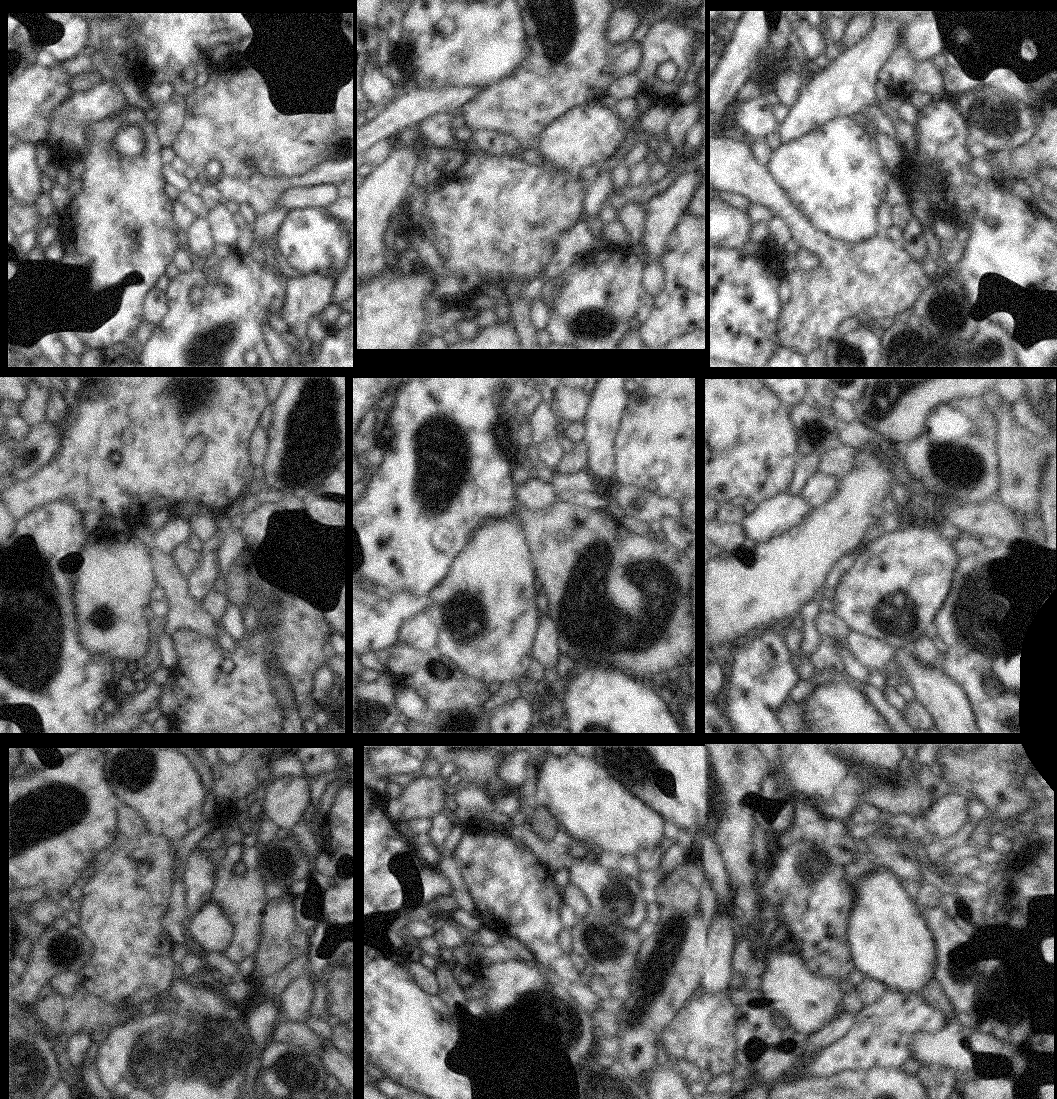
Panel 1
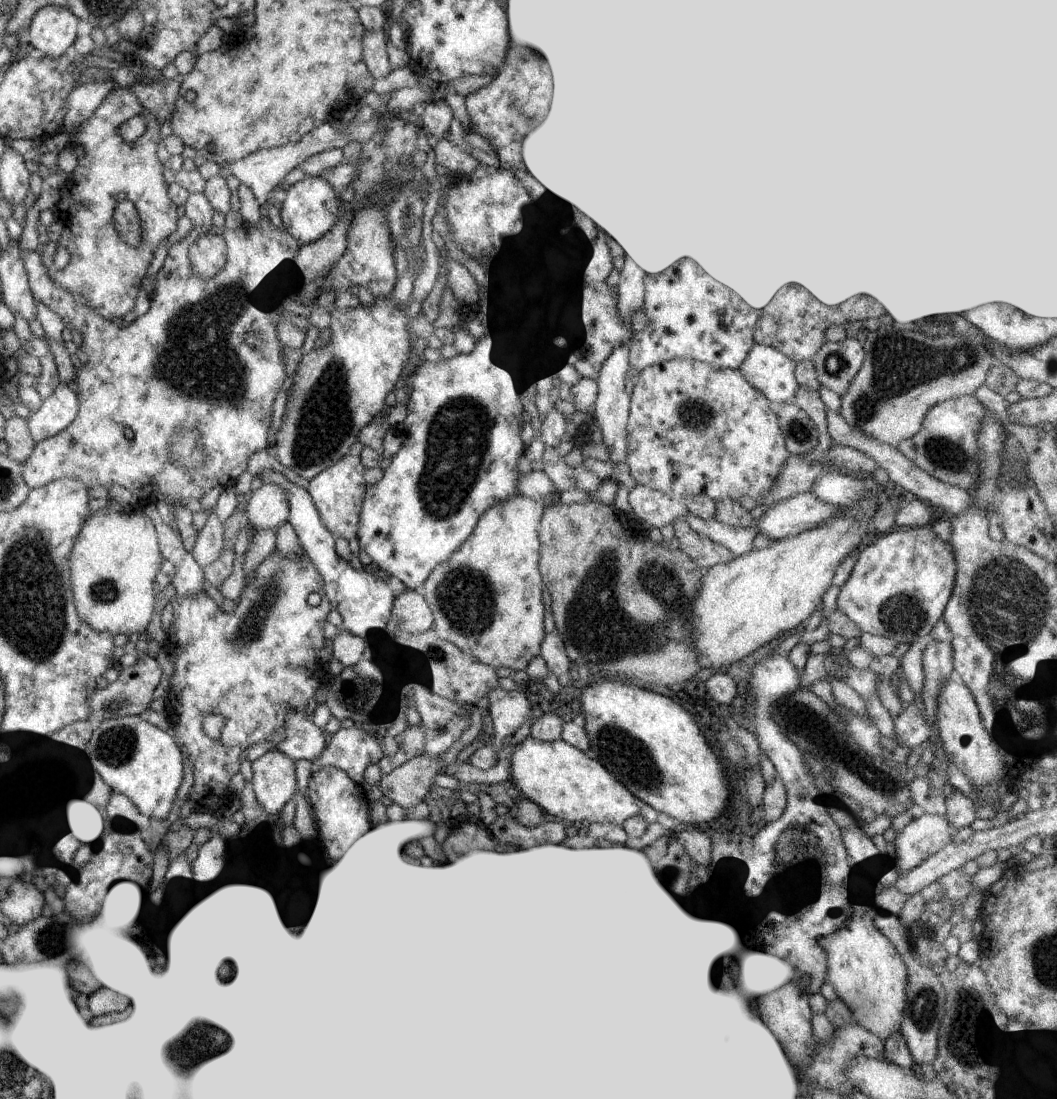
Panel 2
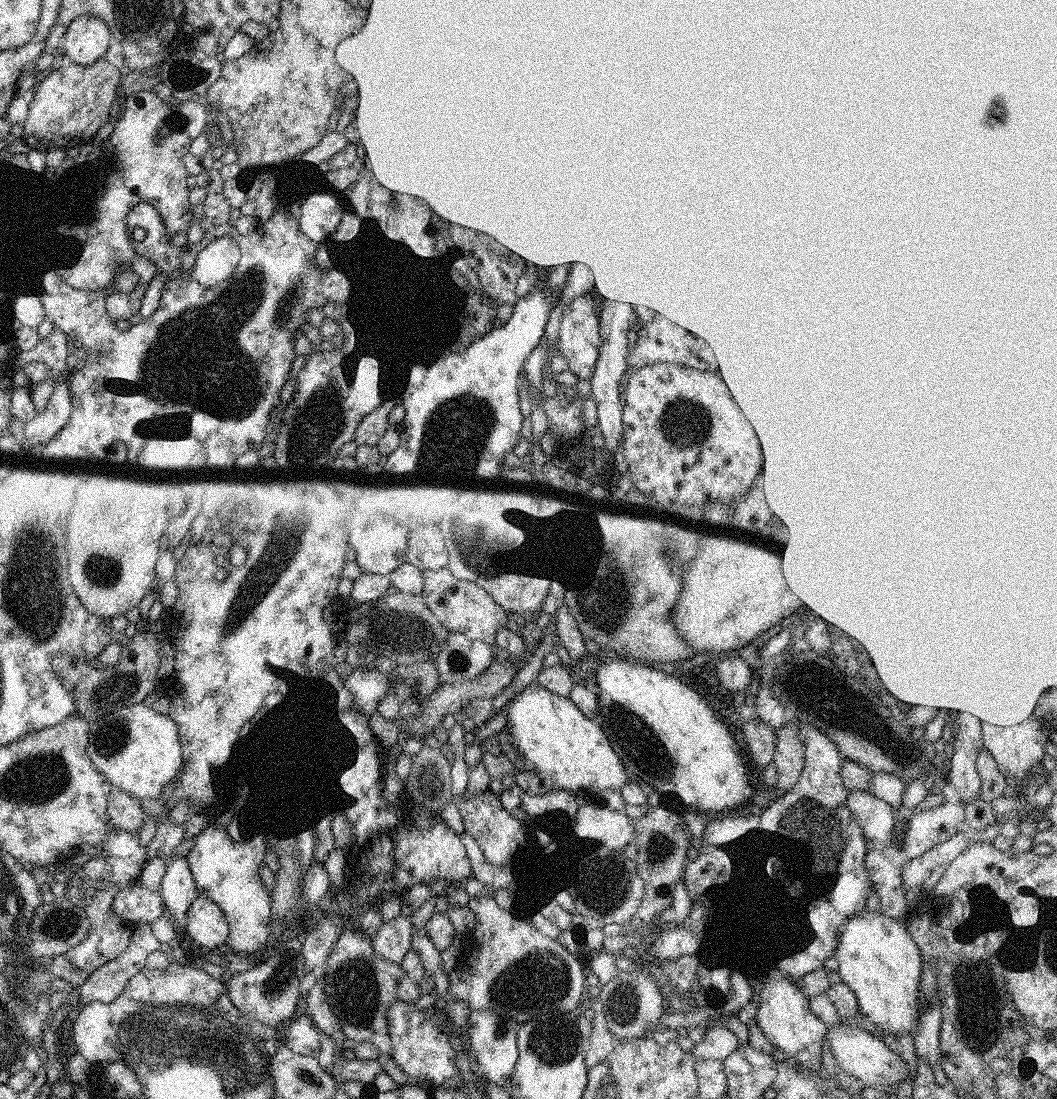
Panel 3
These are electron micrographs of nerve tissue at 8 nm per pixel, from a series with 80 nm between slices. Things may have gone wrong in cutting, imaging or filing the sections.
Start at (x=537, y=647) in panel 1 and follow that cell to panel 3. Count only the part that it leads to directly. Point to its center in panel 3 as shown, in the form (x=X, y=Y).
(x=573, y=640)

